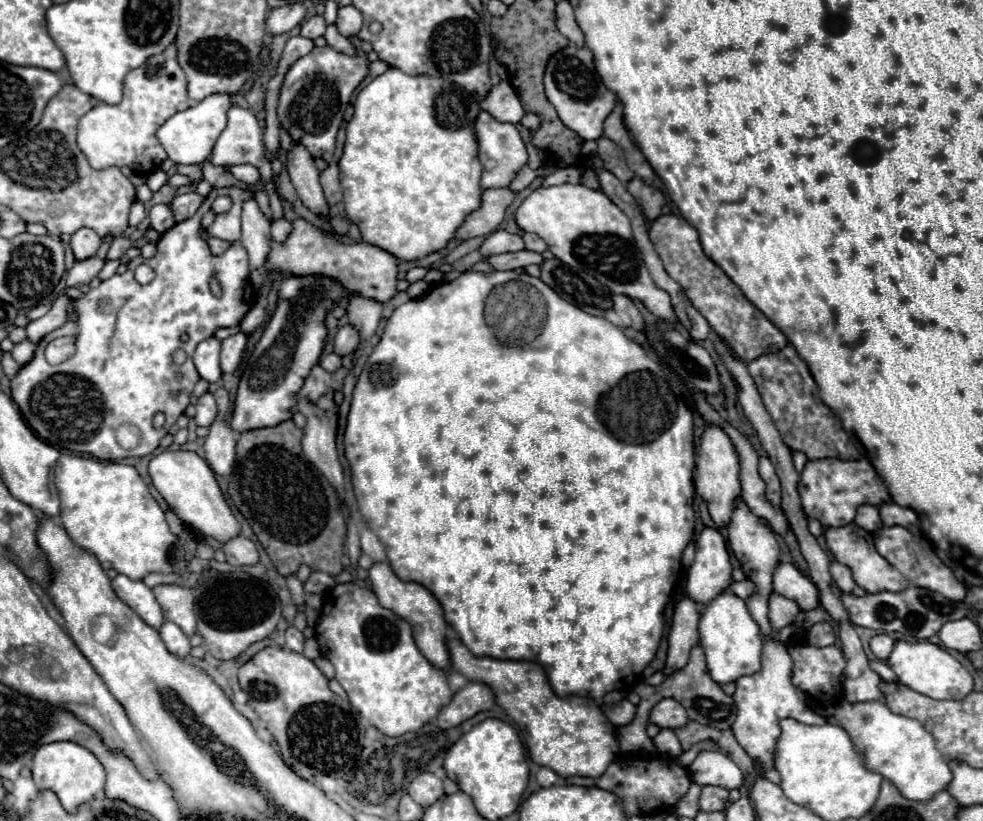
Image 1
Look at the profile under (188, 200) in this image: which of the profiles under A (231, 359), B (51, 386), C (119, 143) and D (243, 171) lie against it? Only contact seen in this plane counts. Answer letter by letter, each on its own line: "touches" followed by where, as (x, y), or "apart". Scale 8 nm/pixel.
A: apart
B: touches (191, 215)
C: apart
D: apart

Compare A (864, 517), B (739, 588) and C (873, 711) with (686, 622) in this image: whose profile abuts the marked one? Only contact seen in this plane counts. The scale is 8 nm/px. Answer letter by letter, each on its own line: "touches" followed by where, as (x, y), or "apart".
A: apart
B: apart
C: apart

